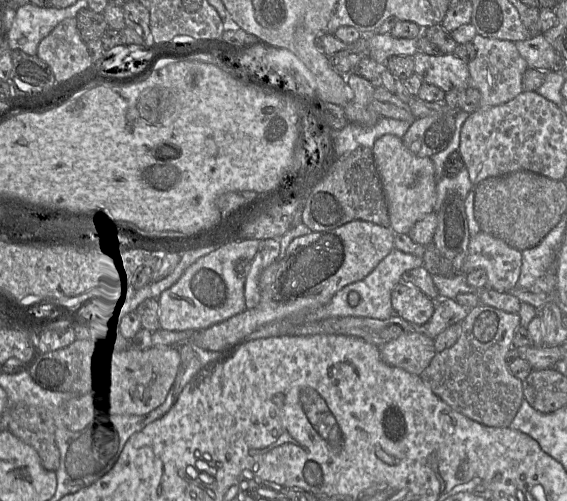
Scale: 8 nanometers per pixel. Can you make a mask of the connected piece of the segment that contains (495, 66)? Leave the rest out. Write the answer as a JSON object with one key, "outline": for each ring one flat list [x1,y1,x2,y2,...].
{"outline":[[479,34,475,35,472,43,476,49,476,56,468,63,469,87,477,89,481,94,479,109,505,104,523,92,522,77,528,65,519,54,515,43,490,39]]}

